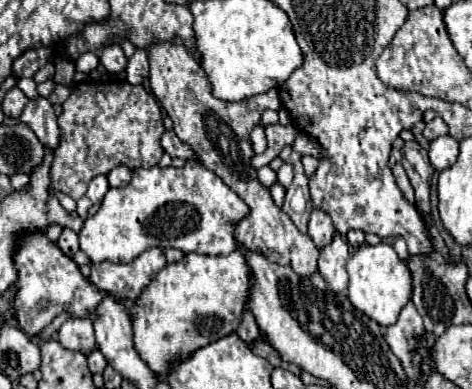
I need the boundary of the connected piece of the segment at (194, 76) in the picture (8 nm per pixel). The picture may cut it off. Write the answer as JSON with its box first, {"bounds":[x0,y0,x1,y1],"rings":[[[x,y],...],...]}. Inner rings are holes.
{"bounds":[149,37,319,277],"rings":[[[179,37],[157,41],[149,47],[149,85],[161,107],[173,119],[173,131],[177,137],[187,143],[203,167],[211,169],[217,177],[223,179],[249,207],[249,215],[235,225],[235,239],[251,251],[263,253],[269,261],[279,265],[293,265],[293,271],[301,277],[309,277],[317,271],[319,249],[309,235],[299,233],[287,213],[283,213],[271,199],[267,187],[257,179],[257,169],[251,167],[255,155],[251,147],[251,131],[259,125],[259,117],[267,107],[281,107],[279,95],[275,89],[237,101],[225,103],[211,95],[205,75],[201,75],[199,63],[187,51]]]}

